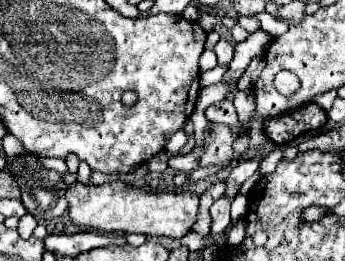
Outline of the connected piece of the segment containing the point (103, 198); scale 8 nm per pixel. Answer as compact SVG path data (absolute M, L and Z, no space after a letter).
M119 179L103 183L99 187L83 185L77 181L67 189L67 201L69 201L69 217L77 227L81 227L83 231L103 229L111 235L143 233L155 237L183 239L191 231L199 213L199 197L191 191L149 193L139 187L127 185Z

